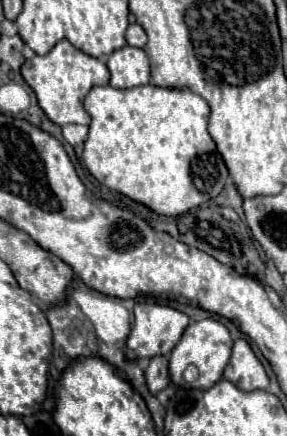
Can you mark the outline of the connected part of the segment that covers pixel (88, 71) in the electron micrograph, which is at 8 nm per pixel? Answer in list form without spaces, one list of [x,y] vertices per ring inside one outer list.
[[[67,40],[57,42],[45,56],[33,56],[31,60],[25,60],[25,64],[21,66],[21,74],[25,82],[35,90],[43,112],[49,116],[49,120],[53,120],[59,126],[89,124],[91,120],[83,108],[83,98],[93,86],[109,84],[109,70],[105,62],[77,50]]]

